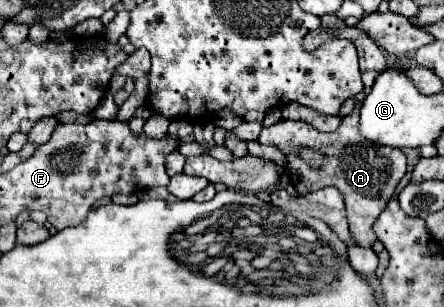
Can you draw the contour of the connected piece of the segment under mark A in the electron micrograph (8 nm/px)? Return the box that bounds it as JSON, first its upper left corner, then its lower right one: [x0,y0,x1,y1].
[258,103,406,247]

